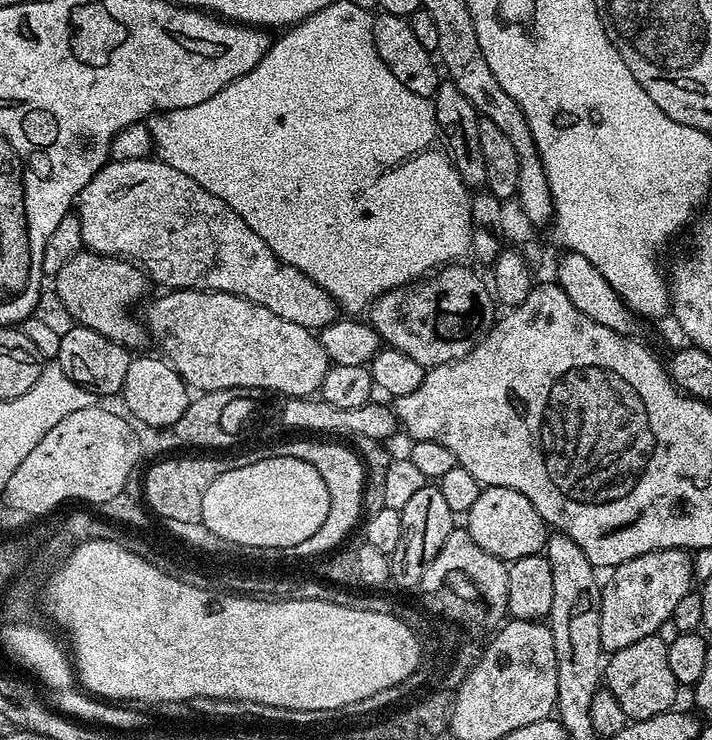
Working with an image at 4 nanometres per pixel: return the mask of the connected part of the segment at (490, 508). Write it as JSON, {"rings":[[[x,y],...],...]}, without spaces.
{"rings":[[[485,487],[478,502],[474,502],[474,506],[466,513],[466,520],[472,541],[482,546],[482,550],[488,554],[494,554],[505,562],[541,555],[550,537],[549,525],[545,524],[538,510],[534,510],[530,498],[509,488]]]}

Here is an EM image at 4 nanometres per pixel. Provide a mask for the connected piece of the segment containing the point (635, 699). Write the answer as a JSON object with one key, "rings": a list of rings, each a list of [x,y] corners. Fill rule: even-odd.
{"rings":[[[654,635],[630,642],[630,646],[622,646],[611,653],[603,665],[603,683],[614,694],[614,698],[618,698],[618,706],[622,706],[629,721],[654,718],[675,705],[672,703],[676,700],[678,685],[670,670],[667,643],[660,639],[659,635]]]}

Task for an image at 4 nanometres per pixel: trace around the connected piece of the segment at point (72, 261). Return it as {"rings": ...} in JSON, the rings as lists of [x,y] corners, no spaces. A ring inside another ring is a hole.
{"rings":[[[81,250],[73,254],[54,277],[56,296],[81,328],[98,330],[112,342],[135,350],[146,340],[146,328],[132,317],[131,308],[144,296],[150,285],[143,268],[122,256],[102,256],[98,252]]]}

